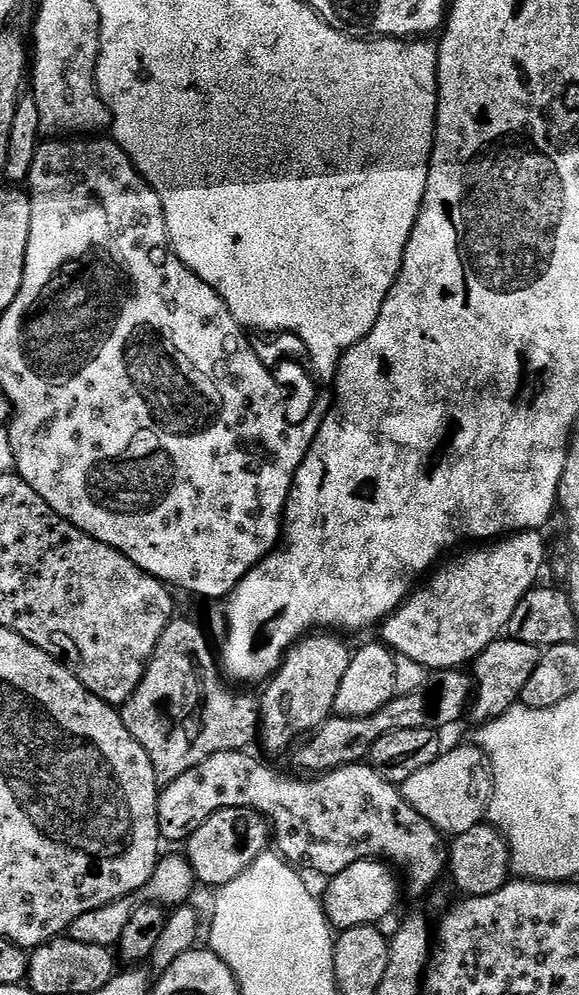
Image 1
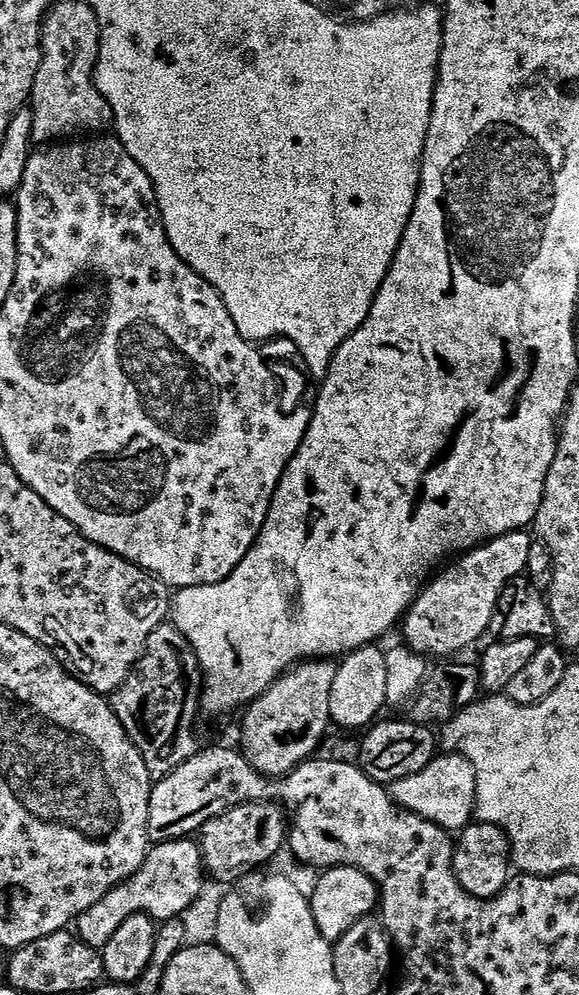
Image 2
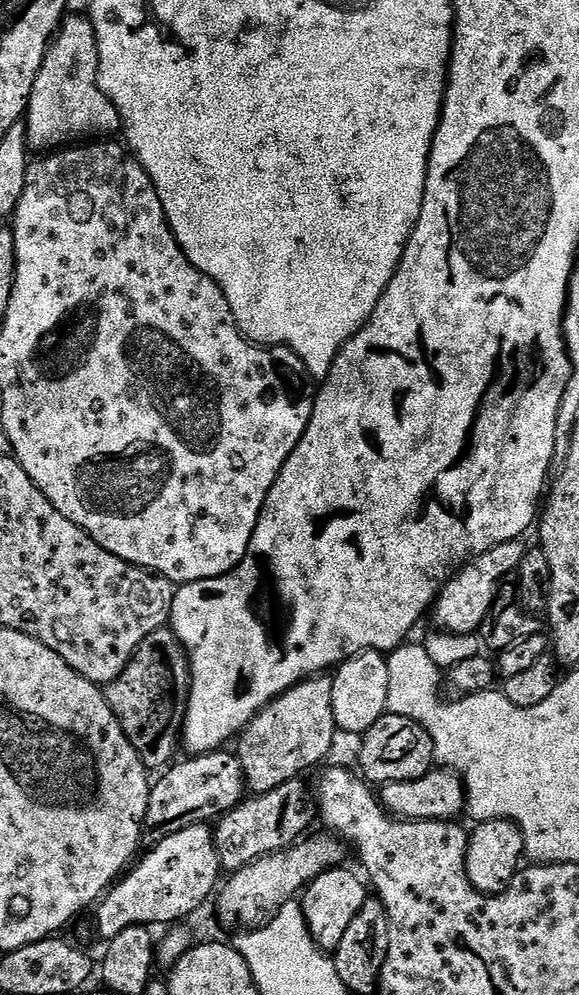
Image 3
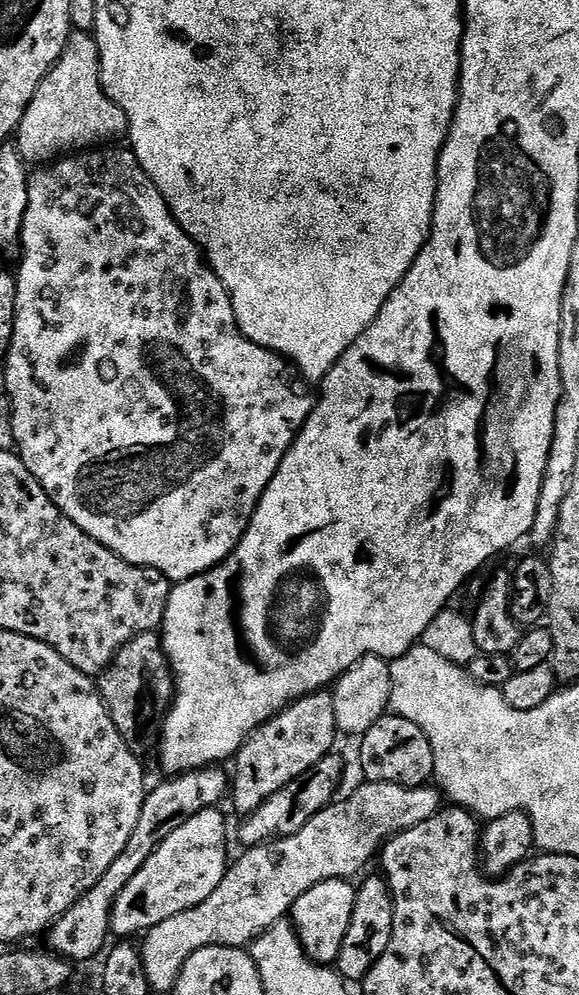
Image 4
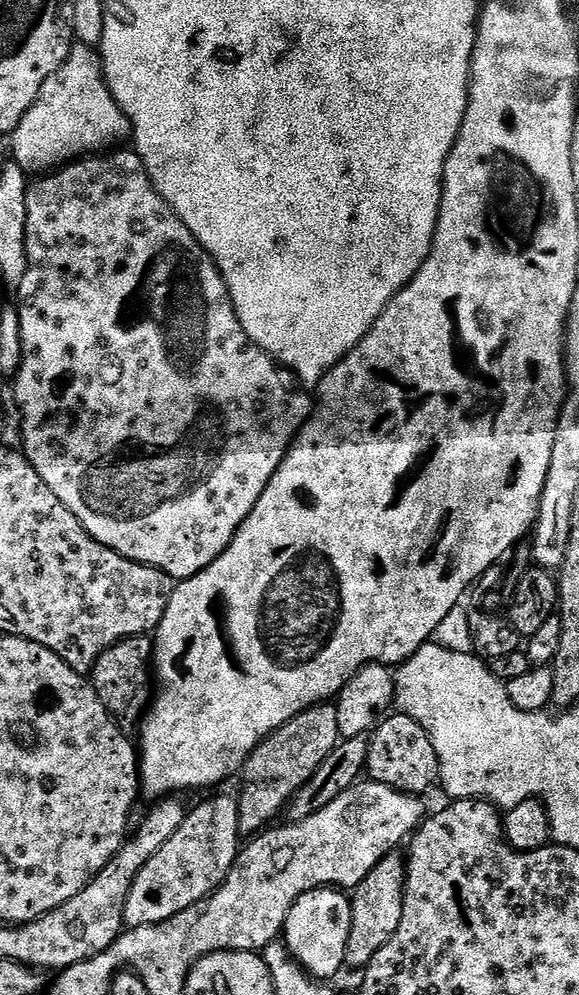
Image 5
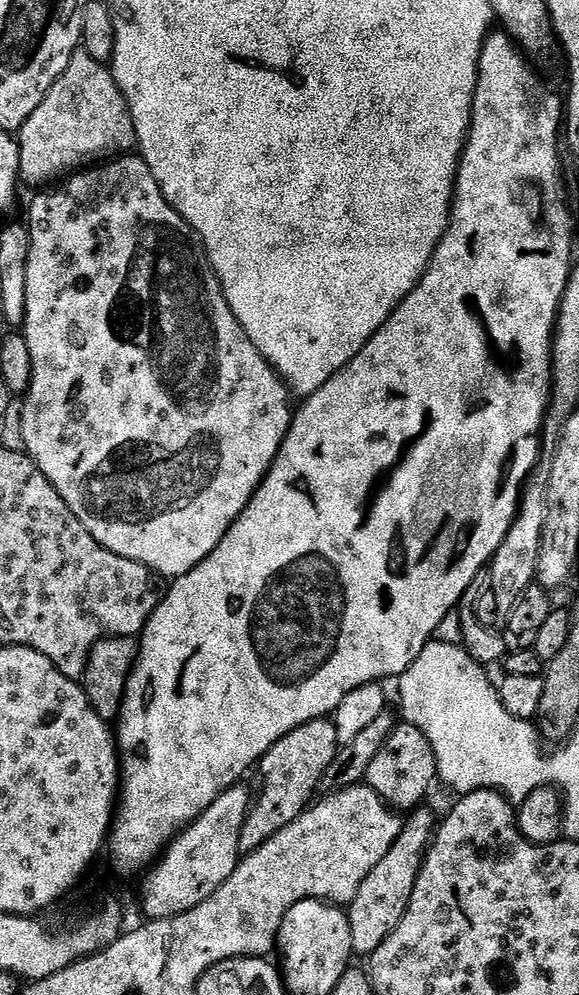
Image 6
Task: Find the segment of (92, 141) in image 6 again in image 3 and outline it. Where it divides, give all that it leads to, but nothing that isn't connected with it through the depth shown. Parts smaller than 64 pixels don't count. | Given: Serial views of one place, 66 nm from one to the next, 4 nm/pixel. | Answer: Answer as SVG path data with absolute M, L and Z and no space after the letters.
M68 14L60 21L60 28L48 46L42 70L38 70L34 90L28 99L26 123L28 147L36 154L48 154L93 138L108 138L111 132L121 131L118 110L100 89L98 42L87 15Z

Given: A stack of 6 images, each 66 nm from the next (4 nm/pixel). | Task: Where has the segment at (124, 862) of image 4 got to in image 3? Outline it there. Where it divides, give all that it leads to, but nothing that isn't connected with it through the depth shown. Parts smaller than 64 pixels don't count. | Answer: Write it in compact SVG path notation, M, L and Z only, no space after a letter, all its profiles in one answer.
M221 750L196 754L188 759L192 760L181 759L173 763L161 775L165 776L152 784L144 826L148 830L160 828L161 837L178 834L178 830L186 830L195 824L215 821L230 809L237 808L241 800L245 799L246 785L239 756Z

